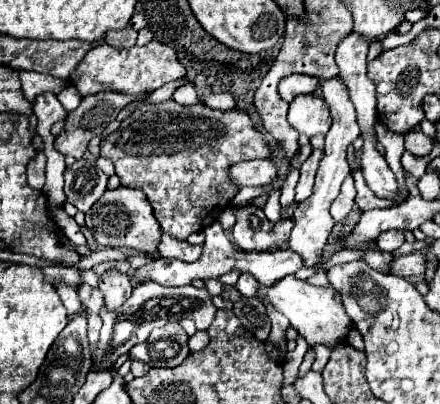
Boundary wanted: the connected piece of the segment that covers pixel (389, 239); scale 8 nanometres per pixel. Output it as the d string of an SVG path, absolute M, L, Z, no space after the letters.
M387 230L377 238L377 244L383 252L393 252L395 248L399 248L405 242L405 234L403 230Z

